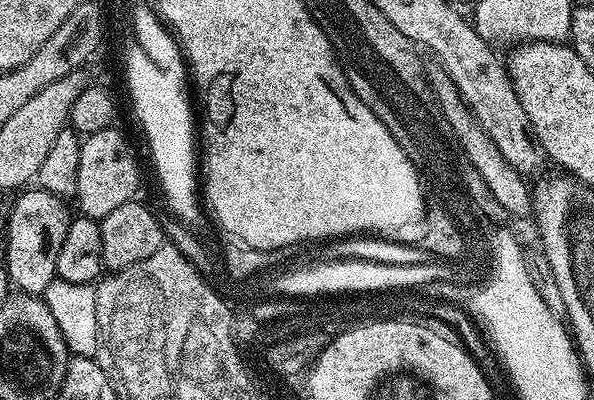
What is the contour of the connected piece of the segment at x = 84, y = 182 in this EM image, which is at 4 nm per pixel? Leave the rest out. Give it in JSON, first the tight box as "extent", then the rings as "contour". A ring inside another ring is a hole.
{"extent":[74,128,139,220],"contour":[[[108,128],[88,134],[82,139],[83,147],[81,148],[81,164],[77,164],[77,188],[74,197],[79,198],[79,206],[84,215],[96,220],[102,220],[113,212],[113,208],[121,208],[121,204],[132,201],[139,190],[139,166],[135,163],[135,158],[131,155],[131,146],[123,139],[123,134],[116,128]]]}

